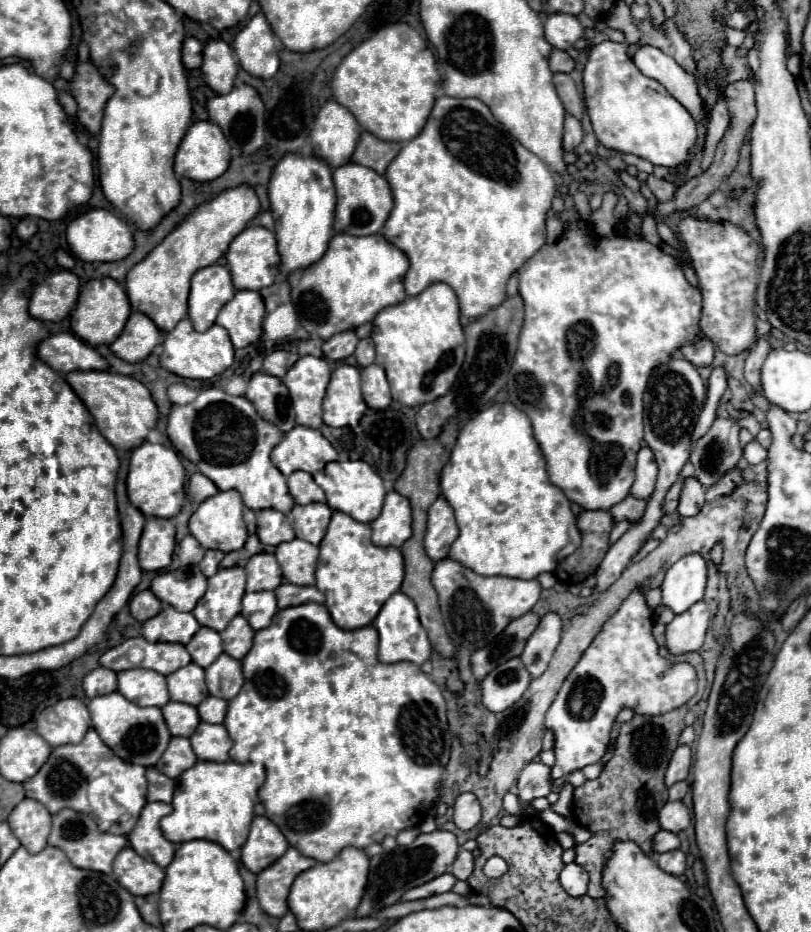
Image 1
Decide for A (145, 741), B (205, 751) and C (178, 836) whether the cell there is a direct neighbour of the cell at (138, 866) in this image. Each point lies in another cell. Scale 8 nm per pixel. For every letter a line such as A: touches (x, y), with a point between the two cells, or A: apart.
A: apart
B: apart
C: apart

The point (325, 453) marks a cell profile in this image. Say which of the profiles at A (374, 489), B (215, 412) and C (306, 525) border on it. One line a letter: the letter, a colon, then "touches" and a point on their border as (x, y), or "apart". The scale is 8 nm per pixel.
A: touches (324, 467)
B: touches (272, 462)
C: apart

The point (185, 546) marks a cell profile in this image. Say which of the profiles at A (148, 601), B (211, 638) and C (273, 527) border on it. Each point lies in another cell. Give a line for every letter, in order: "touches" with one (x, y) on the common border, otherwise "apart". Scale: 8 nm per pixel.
A: apart
B: apart
C: apart

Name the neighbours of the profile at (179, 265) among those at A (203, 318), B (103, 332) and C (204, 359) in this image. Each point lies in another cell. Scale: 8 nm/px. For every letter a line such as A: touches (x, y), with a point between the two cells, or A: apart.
A: touches (189, 284)
B: touches (128, 297)
C: touches (176, 324)

